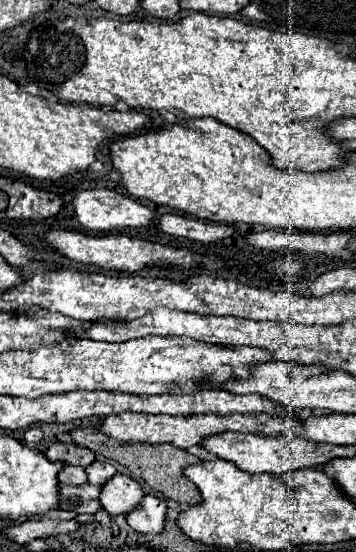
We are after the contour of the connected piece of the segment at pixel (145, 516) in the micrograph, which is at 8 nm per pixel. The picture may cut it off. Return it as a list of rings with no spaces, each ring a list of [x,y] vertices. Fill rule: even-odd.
[[[145,495],[137,509],[125,515],[127,523],[139,533],[159,533],[165,525],[167,503],[155,495]]]

